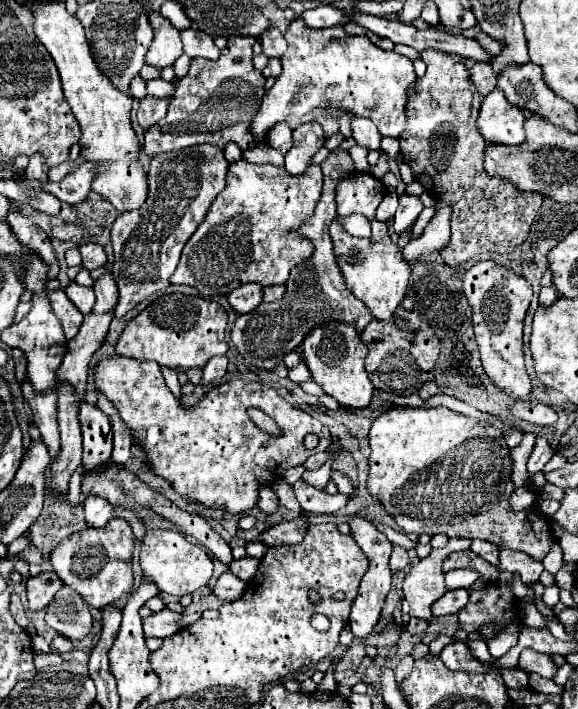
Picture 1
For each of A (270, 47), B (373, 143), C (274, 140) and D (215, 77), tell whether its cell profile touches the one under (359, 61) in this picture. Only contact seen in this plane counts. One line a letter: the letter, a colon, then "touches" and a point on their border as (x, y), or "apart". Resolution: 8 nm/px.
A: touches (286, 45)
B: touches (371, 122)
C: touches (271, 128)
D: touches (250, 129)

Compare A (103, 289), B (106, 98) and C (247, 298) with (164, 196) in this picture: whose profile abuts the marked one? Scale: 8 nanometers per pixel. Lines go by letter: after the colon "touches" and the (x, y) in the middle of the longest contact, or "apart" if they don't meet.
A: touches (117, 290)
B: touches (143, 202)
C: apart

